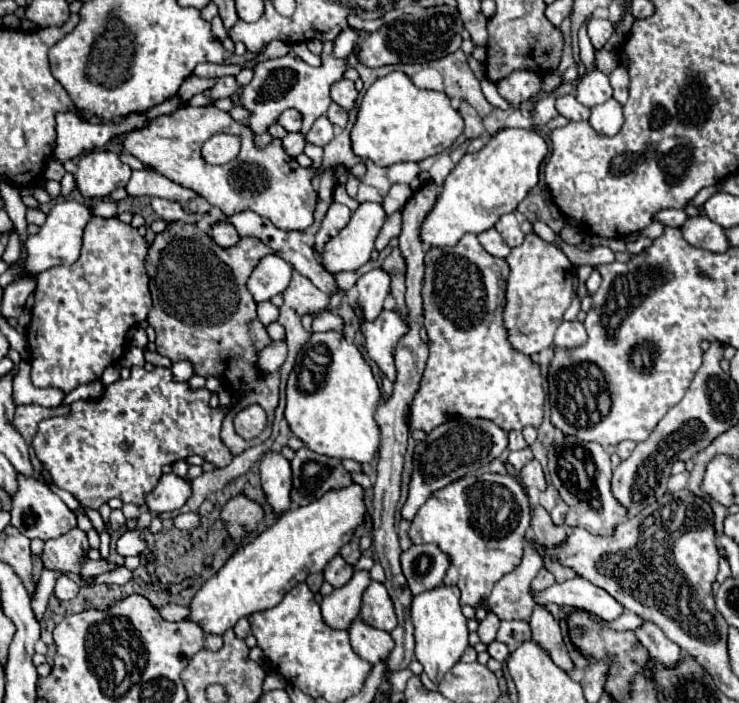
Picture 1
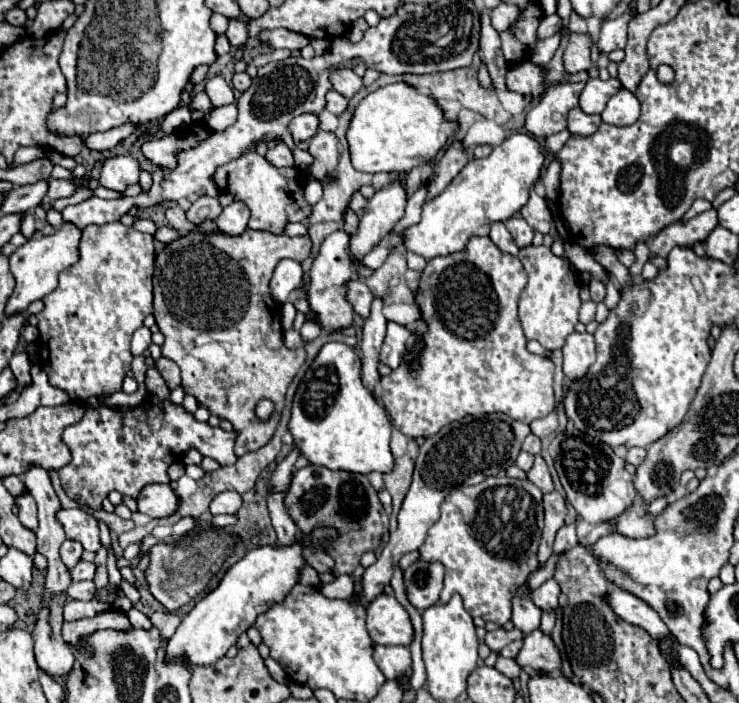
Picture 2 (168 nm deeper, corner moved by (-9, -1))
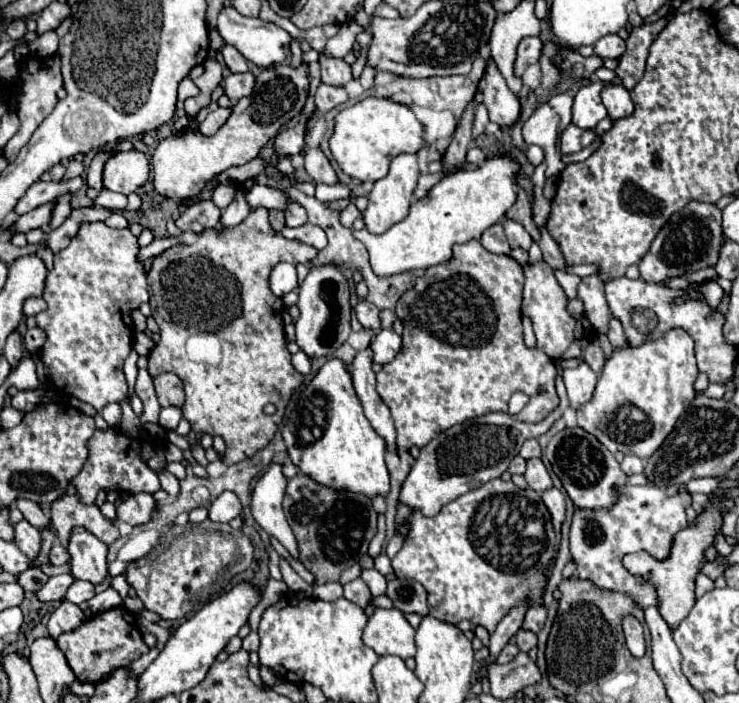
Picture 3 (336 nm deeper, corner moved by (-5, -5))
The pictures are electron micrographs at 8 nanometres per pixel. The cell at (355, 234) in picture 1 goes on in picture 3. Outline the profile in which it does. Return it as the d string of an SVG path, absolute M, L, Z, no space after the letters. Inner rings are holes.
M402 153L402 155L396 155L392 159L388 175L384 179L376 181L372 191L370 191L370 195L368 195L368 209L362 213L368 231L384 233L386 229L390 229L392 225L400 223L408 215L418 175L420 173L418 173L418 155L416 153Z

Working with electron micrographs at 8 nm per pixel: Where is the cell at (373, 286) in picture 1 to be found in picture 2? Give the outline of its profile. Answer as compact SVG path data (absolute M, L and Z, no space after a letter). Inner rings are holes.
M374 297L370 317L362 327L362 379L370 391L374 391L374 383L380 379L378 375L378 353L386 335L386 317L382 313L384 301Z

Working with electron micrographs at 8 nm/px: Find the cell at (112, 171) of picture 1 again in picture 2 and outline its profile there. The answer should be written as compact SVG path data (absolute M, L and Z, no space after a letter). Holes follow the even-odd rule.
M116 155L104 161L100 169L100 185L114 191L124 191L128 185L138 181L140 165L130 155Z

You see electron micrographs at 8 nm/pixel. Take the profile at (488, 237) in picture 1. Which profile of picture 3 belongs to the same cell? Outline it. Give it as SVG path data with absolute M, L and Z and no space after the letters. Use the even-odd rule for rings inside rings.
M496 223L496 225L488 227L488 229L482 233L480 243L482 243L490 253L502 253L502 255L508 255L508 253L510 253L510 245L508 245L508 241L506 241L502 223Z

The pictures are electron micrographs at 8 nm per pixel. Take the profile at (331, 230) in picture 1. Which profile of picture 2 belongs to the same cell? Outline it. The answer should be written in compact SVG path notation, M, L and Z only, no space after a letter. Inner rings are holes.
M344 229L334 231L324 239L320 245L320 253L314 259L314 265L310 269L310 289L308 289L308 303L312 311L316 313L316 319L320 321L322 329L326 331L338 331L342 327L352 325L352 305L344 299L344 283L350 279L350 257L348 257L348 233Z

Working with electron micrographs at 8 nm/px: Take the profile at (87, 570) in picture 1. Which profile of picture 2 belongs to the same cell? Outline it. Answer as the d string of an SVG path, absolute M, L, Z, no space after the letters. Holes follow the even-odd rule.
M80 561L74 569L70 569L72 581L84 581L84 579L94 579L96 575L96 563L88 563L88 561Z

